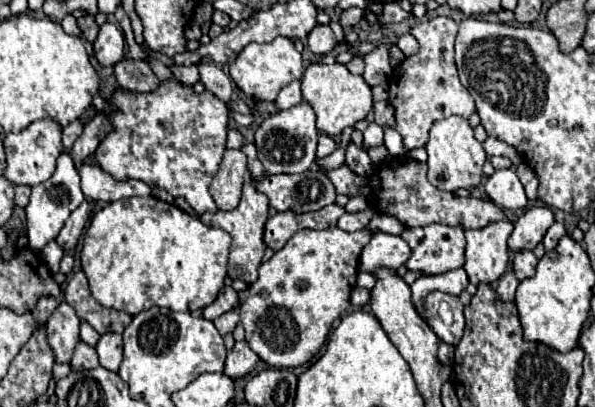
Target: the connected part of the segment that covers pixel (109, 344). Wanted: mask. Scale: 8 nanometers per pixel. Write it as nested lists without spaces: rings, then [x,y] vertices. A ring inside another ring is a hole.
[[[105,333],[101,335],[99,343],[95,345],[99,363],[109,371],[119,371],[121,357],[123,357],[123,337],[119,333]]]

